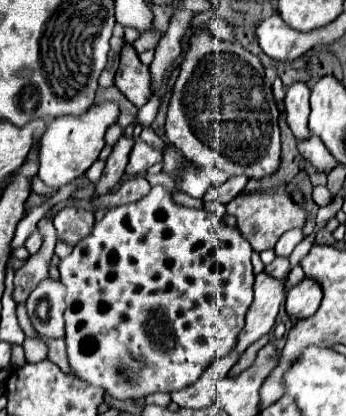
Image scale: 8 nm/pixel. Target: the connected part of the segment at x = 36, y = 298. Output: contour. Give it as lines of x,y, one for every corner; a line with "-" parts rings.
43,280
27,300
27,312
33,328
39,336
47,340
63,338
63,312
65,312
65,292
59,280

